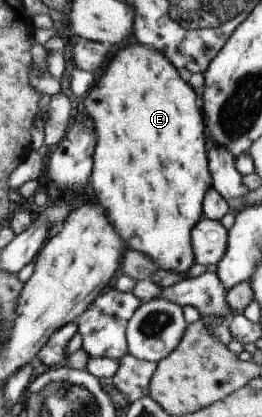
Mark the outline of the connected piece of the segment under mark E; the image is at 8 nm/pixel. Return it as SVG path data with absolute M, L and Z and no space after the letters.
M139 41L129 44L110 59L108 66L91 88L90 93L84 97L84 105L86 113L94 122L97 134L96 155L90 181L95 193L97 193L97 201L103 204L105 209L108 209L110 222L113 222L121 237L126 241L127 249L142 251L152 257L160 265L160 269L179 272L182 275L187 273L191 269L191 265L196 262L192 246L192 231L204 216L204 199L209 189L213 187L213 176L207 147L209 139L206 135L203 109L199 105L199 93L179 75L177 68L161 50L153 49L139 43Z

